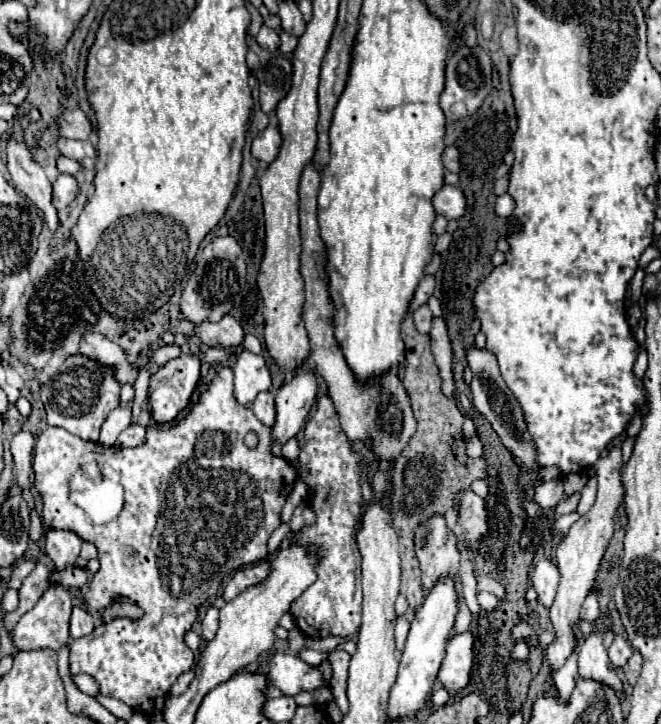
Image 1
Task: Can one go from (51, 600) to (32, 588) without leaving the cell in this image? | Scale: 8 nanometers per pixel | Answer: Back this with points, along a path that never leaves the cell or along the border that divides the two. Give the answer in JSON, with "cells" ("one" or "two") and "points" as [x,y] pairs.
{"cells":"two","points":[[10,631],[13,631],[15,624],[21,619],[21,616],[31,610],[41,599],[41,596],[52,587],[53,582]]}

